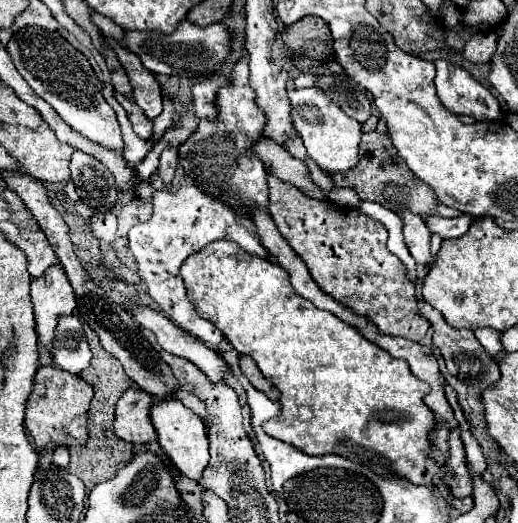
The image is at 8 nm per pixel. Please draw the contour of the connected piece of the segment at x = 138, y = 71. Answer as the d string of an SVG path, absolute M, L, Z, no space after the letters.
M112 41L110 47L116 51L118 61L128 73L130 85L132 85L132 97L136 105L144 111L148 119L154 119L162 113L162 95L160 95L160 85L154 77L154 73L146 71L140 63L140 59L130 53L126 47L122 47L118 41Z

